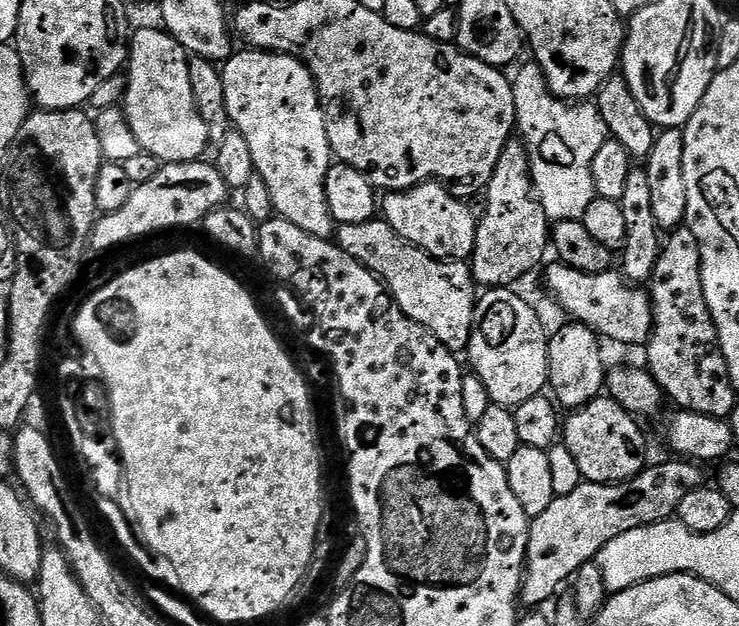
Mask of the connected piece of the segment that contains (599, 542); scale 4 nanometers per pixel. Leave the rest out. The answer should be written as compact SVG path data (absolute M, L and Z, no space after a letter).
M671 458L665 464L656 464L645 467L643 472L639 472L634 478L623 480L620 484L590 484L582 482L574 494L558 496L542 510L531 521L528 530L528 558L524 561L524 580L520 583L519 603L525 604L525 609L536 610L549 600L557 599L560 587L564 583L571 581L577 570L584 564L595 561L596 556L618 534L626 534L626 530L634 530L642 526L657 524L663 520L670 520L675 517L678 506L690 490L701 487L700 472L695 463L689 462L684 458Z

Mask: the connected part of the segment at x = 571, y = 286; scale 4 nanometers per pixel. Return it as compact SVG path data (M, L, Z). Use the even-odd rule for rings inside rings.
M552 262L548 268L548 288L553 298L572 315L569 317L575 323L585 324L605 341L647 345L652 334L652 297L643 287L625 280L619 271L590 274Z

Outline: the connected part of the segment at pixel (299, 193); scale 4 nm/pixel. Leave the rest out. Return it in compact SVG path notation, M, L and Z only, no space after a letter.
M259 50L233 51L223 61L220 77L226 90L226 110L231 127L240 132L250 146L255 173L262 176L273 199L275 215L289 220L306 233L327 240L334 232L334 219L328 205L326 177L332 169L334 157L330 138L326 138L324 109L320 107L320 92L312 72L293 56Z

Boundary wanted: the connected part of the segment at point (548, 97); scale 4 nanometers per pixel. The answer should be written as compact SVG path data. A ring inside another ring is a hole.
M523 64L515 69L517 72L512 80L512 89L516 126L528 147L536 197L540 199L542 210L549 221L583 220L586 206L590 206L590 202L597 199L590 166L602 142L610 139L608 127L595 103L561 100L548 89L539 64Z

